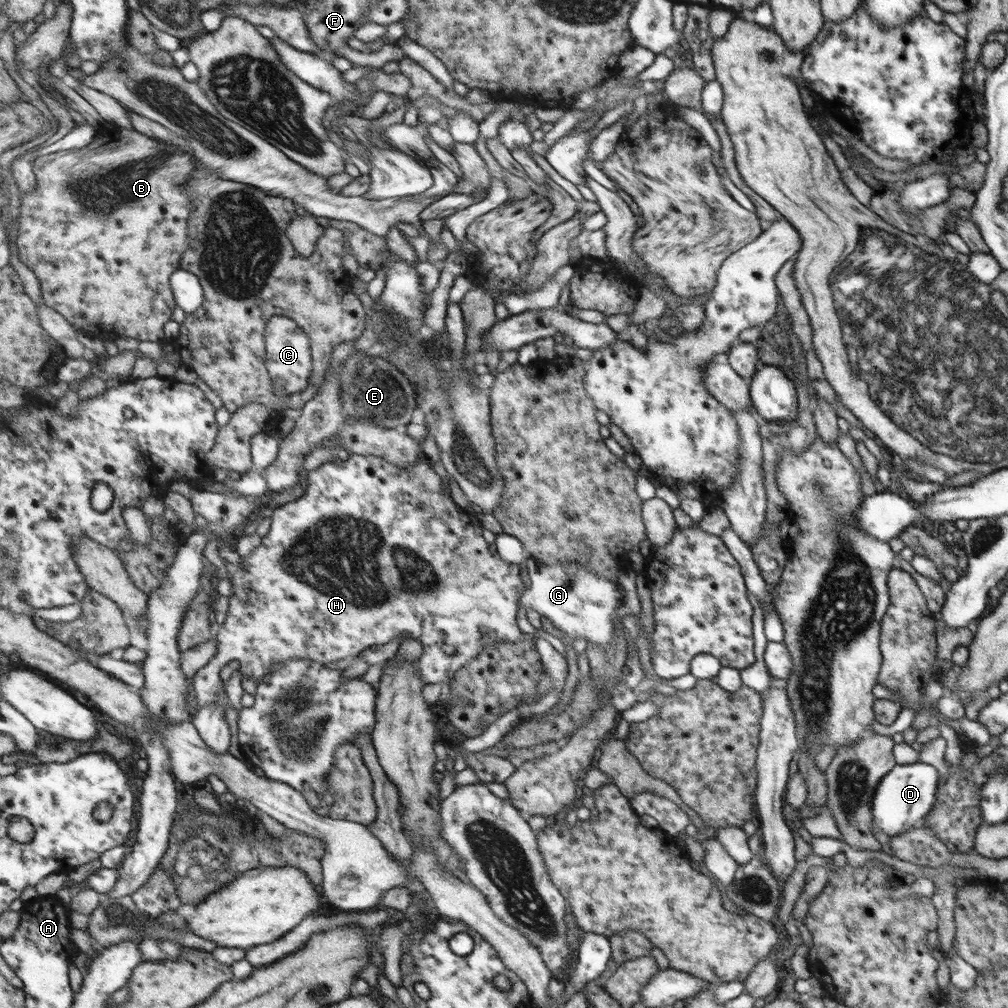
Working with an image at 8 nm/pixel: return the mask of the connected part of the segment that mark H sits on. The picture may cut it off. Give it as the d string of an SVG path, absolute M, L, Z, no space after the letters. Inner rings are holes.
M340 454L337 459L327 461L317 469L309 471L307 478L309 487L305 494L295 501L280 506L272 518L272 527L262 544L248 557L242 557L245 569L241 570L228 562L232 594L228 596L229 609L226 614L226 622L218 627L218 655L208 666L200 670L191 684L198 707L231 705L231 702L227 701L227 696L220 696L222 686L219 677L224 667L233 660L240 661L242 664L242 674L251 676L260 682L265 676L272 674L272 671L280 663L299 659L312 659L324 663L324 665L340 660L351 661L352 658L358 657L364 650L368 650L374 645L388 644L400 636L408 635L409 639L422 643L421 658L414 662L418 664L421 678L425 679L426 685L442 685L442 683L448 685L452 677L456 676L456 673L474 660L478 654L481 654L486 645L514 643L524 636L516 622L516 611L522 593L527 589L520 575L520 567L502 560L498 553L490 552L488 542L482 538L482 528L470 524L468 514L464 514L464 520L462 520L460 508L454 504L450 493L444 492L442 478L428 464L422 464L422 460L418 460L414 465L402 467L378 455ZM482 629L488 631L488 636L481 633Z

